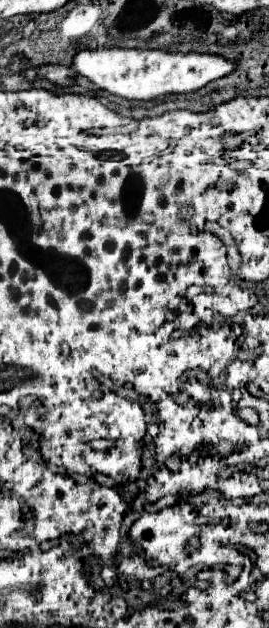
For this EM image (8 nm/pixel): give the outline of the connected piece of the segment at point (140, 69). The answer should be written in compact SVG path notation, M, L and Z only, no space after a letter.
M103 48L83 50L75 56L73 68L79 76L89 78L101 90L123 96L127 100L153 100L167 94L189 94L205 84L227 76L235 70L235 62L217 54L199 52L163 52L163 50L141 50L141 48Z

